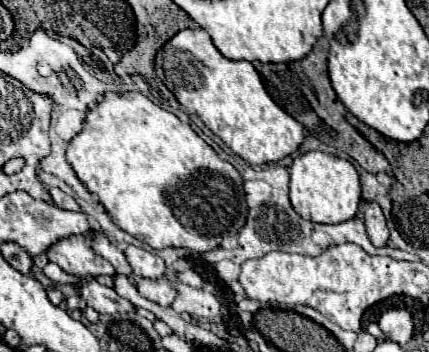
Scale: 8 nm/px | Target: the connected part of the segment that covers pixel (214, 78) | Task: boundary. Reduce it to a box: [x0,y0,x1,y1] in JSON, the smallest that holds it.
[163,28,303,166]

